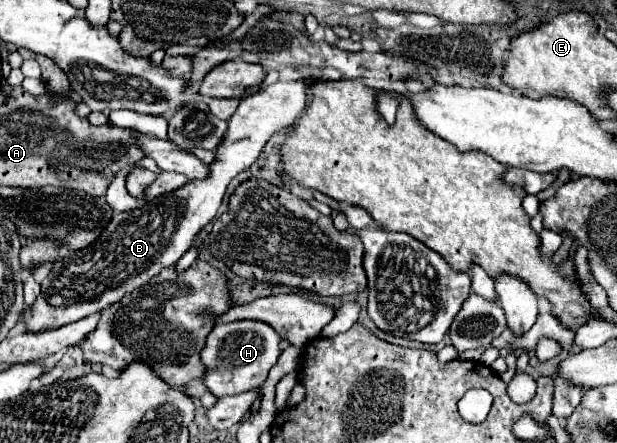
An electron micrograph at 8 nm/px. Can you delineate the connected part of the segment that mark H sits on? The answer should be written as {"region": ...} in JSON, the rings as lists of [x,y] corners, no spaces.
{"region":[[[233,321],[213,327],[201,351],[207,389],[215,397],[259,389],[265,383],[269,369],[277,363],[281,355],[279,341],[281,337],[277,335],[277,331],[273,331],[273,327],[265,325],[263,321]]]}

